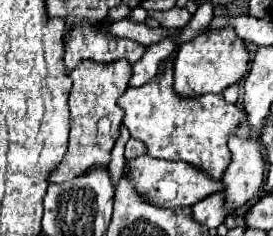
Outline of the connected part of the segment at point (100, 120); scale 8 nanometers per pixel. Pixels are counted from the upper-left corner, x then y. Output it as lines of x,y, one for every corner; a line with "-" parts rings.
79,63
69,77
73,79
73,87
69,93
69,107
71,107
71,133
69,133
69,149
63,161
51,171
51,183
63,183
73,177
83,175
93,165
107,165
111,161
111,149
119,137
119,127
123,119
123,111
117,105
119,95
129,87
131,79
131,63

